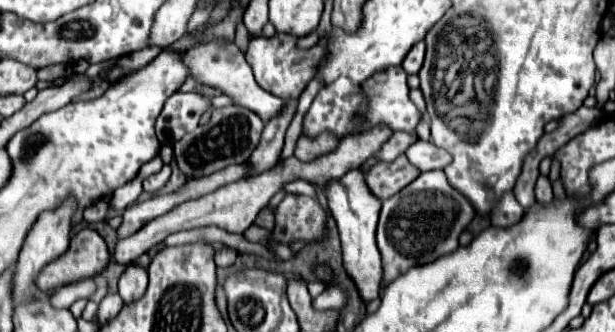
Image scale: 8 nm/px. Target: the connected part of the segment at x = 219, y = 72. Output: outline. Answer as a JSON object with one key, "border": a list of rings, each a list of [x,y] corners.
{"border":[[[215,39],[211,43],[207,43],[207,45],[193,47],[189,53],[183,55],[183,61],[185,61],[187,69],[189,69],[189,79],[195,79],[201,85],[219,89],[221,93],[231,97],[235,105],[257,113],[263,119],[263,123],[271,121],[271,117],[277,117],[283,111],[285,103],[279,101],[279,97],[273,97],[271,93],[267,93],[265,89],[259,87],[259,83],[255,81],[255,77],[251,73],[251,65],[247,65],[245,55],[235,45],[235,41],[231,41],[231,39]]]}

